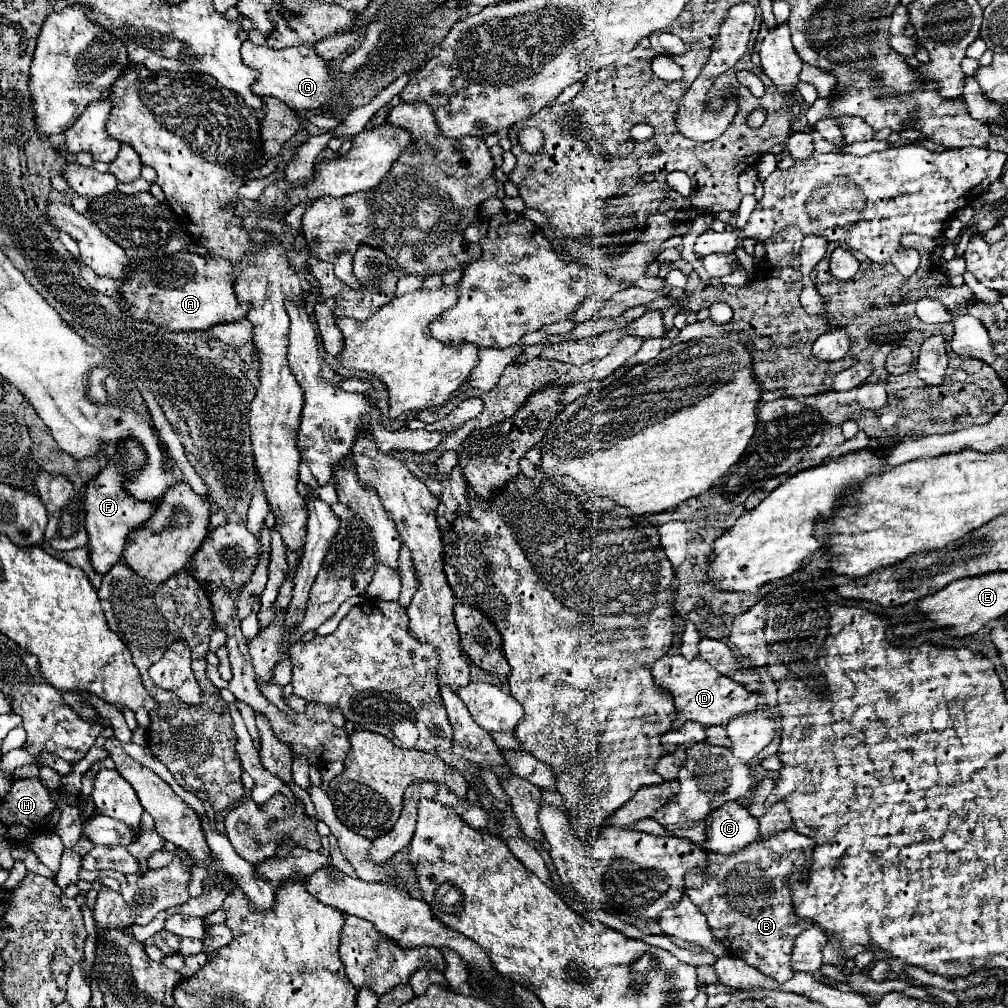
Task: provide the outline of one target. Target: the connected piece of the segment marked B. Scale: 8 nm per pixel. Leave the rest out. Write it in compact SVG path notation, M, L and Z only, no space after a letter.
M782 830L772 838L758 838L730 856L708 852L706 870L694 868L694 872L684 876L688 898L706 914L712 934L724 944L728 954L742 958L776 982L792 978L792 944L798 934L812 926L812 920L796 916L790 888L792 874L802 872L802 882L808 878L804 870L810 864L812 850L814 840L796 830Z

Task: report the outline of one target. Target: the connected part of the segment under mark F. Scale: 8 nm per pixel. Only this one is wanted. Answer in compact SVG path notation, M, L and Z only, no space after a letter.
M134 438L120 440L120 444L116 444L116 458L114 460L108 458L100 474L86 486L86 530L90 536L88 548L92 566L100 574L106 574L114 564L122 560L128 534L134 528L140 528L158 510L158 504L146 504L142 500L134 500L134 496L130 496L122 484L122 480L126 480L130 472L142 470L144 464L146 464L146 450Z

